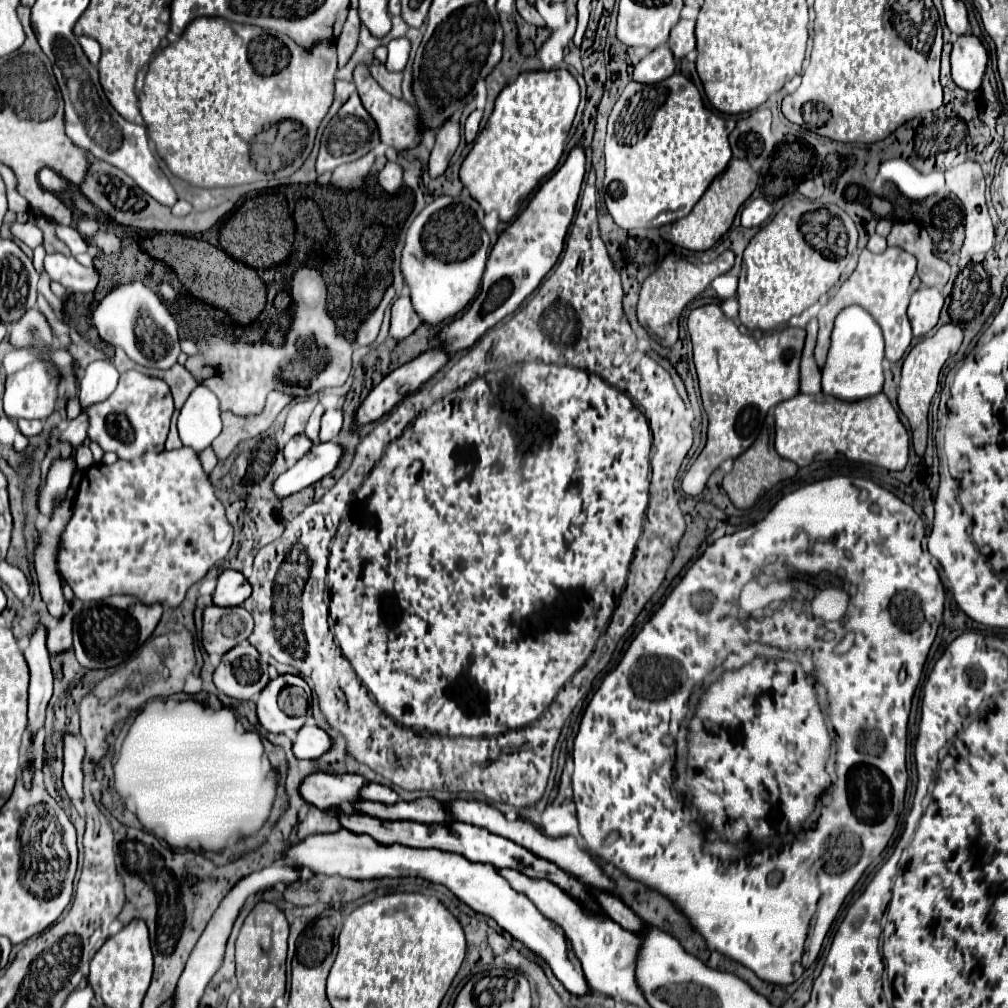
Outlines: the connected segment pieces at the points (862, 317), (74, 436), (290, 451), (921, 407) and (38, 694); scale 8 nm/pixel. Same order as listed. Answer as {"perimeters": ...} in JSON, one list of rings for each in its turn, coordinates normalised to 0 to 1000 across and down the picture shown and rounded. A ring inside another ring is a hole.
{"perimeters":[[[[841,304],[829,315],[825,329],[825,343],[821,349],[819,363],[815,365],[815,389],[829,393],[833,397],[855,397],[859,393],[867,393],[875,389],[877,371],[877,335],[867,315],[859,312],[853,304]]],[[[81,409],[77,415],[69,417],[67,425],[62,429],[54,429],[52,431],[52,438],[54,435],[65,435],[65,438],[69,438],[71,442],[79,442],[87,433],[87,413]]],[[[302,431],[292,433],[292,435],[282,442],[282,454],[284,454],[284,460],[290,462],[294,456],[298,456],[298,454],[304,450],[304,446],[308,446],[308,442],[310,442],[310,438],[308,438]]],[[[938,321],[938,323],[931,325],[929,331],[919,333],[917,337],[913,337],[897,357],[895,377],[893,377],[893,387],[891,387],[891,403],[893,403],[893,409],[903,419],[905,442],[907,442],[911,452],[917,452],[917,446],[919,446],[919,435],[921,435],[921,415],[919,415],[919,411],[921,411],[921,403],[923,403],[923,399],[929,391],[929,385],[931,385],[933,367],[935,367],[937,359],[942,355],[942,351],[950,349],[952,341],[954,341],[952,323]]],[[[38,621],[30,633],[30,641],[24,647],[28,663],[30,663],[30,683],[28,683],[28,722],[30,732],[44,720],[46,700],[52,690],[52,665],[46,643],[46,623]]]]}

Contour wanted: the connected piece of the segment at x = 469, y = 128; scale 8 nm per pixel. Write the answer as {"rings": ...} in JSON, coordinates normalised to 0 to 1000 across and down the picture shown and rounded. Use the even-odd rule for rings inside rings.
{"rings":[[[470,109],[464,115],[464,119],[460,123],[460,137],[462,137],[462,141],[468,141],[472,137],[472,133],[476,129],[476,119],[478,119],[478,111],[476,109]]]}

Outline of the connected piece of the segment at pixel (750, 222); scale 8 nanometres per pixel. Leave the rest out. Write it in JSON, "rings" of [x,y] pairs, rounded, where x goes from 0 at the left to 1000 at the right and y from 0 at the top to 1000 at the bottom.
{"rings":[[[750,196],[746,200],[742,200],[736,208],[735,224],[738,226],[748,226],[748,224],[754,224],[756,220],[762,218],[762,214],[766,212],[766,204],[762,202],[760,196]]]}

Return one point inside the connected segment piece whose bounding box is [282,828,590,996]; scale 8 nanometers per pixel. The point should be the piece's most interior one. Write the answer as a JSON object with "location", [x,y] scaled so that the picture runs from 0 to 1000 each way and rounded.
{"location":[354,849]}

